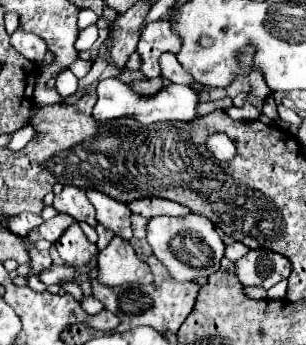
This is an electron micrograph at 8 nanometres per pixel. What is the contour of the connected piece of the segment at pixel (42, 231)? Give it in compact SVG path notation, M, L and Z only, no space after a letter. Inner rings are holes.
M56 214L54 218L44 220L38 228L30 230L30 232L28 232L28 240L30 240L32 244L38 242L40 238L42 238L42 240L48 240L48 242L56 242L58 236L62 236L62 232L64 232L70 224L74 224L74 218L70 218L70 216L66 216L66 214Z

